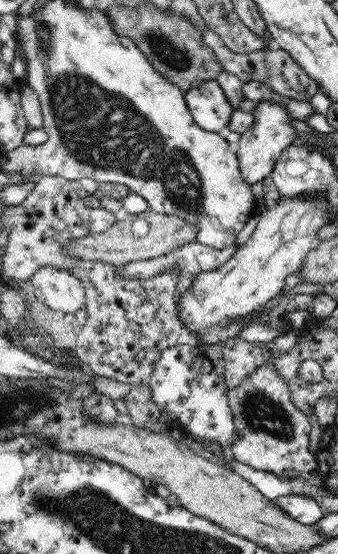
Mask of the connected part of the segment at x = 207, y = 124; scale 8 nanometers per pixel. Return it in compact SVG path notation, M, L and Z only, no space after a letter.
M217 80L199 84L184 93L187 106L198 127L225 134L234 111Z

